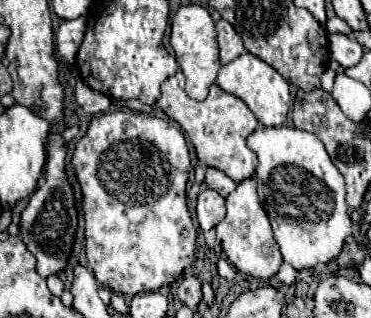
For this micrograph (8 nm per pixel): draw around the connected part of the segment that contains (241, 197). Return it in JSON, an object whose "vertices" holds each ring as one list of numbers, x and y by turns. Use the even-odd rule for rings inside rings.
{"vertices":[[246,178,238,182,236,190,226,198,226,218,216,226,218,238,222,242,222,250,228,256,228,260,236,266,236,270,250,274,254,278,270,278,278,272,282,264,282,256,278,250,278,244,272,236,270,220,266,216,266,210,262,208,262,202,256,194,256,180]]}

